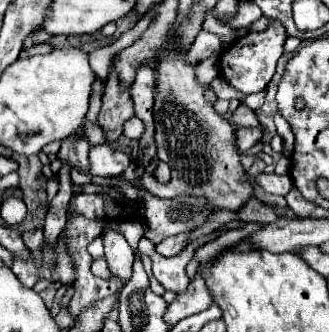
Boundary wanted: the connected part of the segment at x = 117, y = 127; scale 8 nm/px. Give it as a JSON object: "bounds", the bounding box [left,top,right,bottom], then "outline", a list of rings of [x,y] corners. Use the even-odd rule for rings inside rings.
{"bounds":[98,66,134,144],"outline":[[[110,66],[110,74],[104,82],[104,96],[102,96],[102,110],[98,114],[98,124],[102,126],[106,140],[114,144],[122,136],[122,126],[128,118],[134,116],[130,90],[126,90],[118,82],[118,72]]]}

